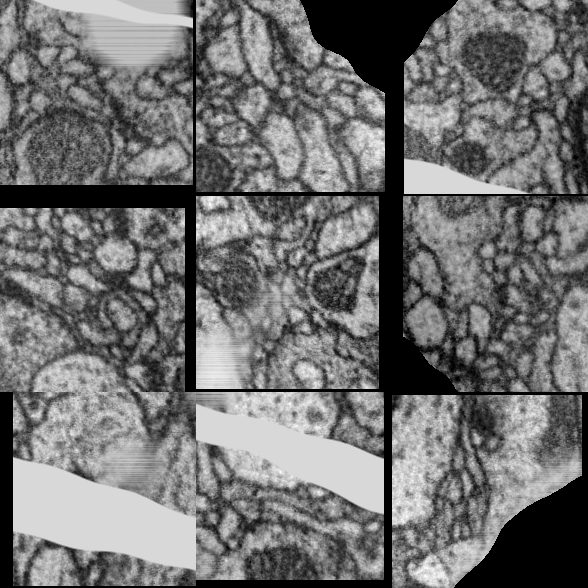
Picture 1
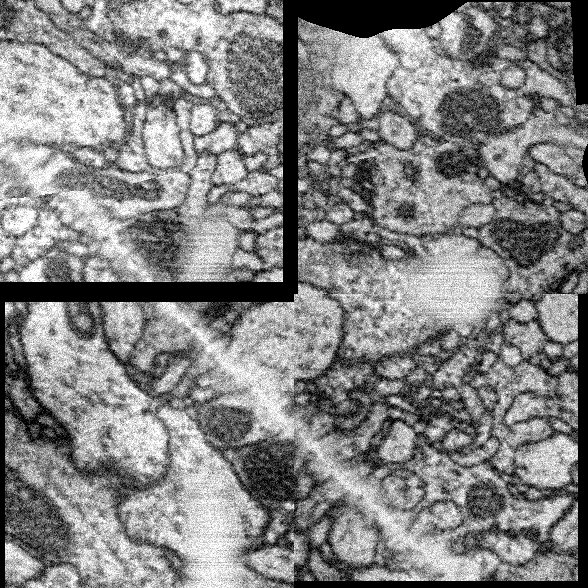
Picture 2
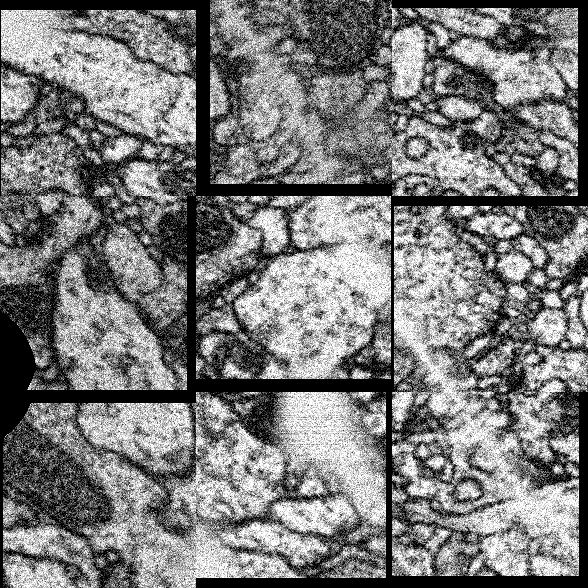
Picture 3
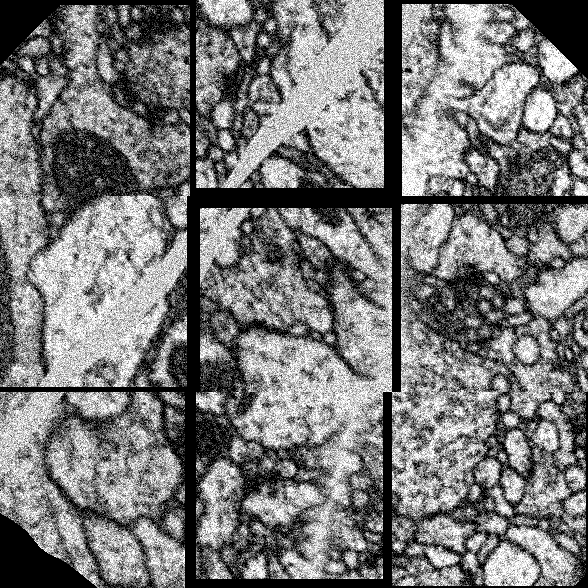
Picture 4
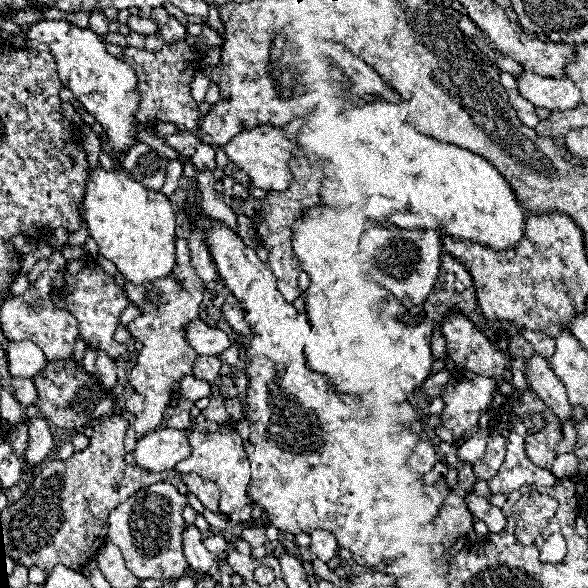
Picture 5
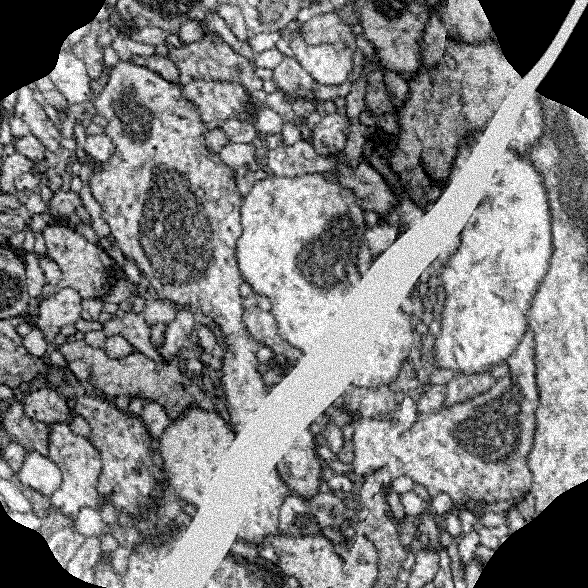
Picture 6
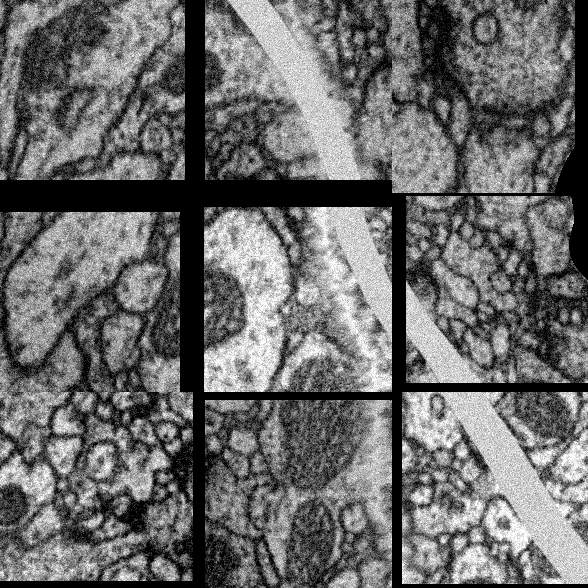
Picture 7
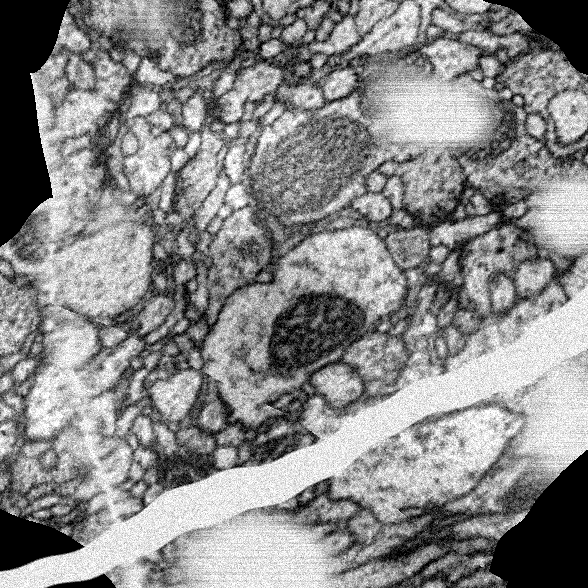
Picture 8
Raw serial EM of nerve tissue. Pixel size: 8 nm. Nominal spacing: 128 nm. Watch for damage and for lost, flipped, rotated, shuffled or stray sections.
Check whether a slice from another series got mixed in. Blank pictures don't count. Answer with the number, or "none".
none

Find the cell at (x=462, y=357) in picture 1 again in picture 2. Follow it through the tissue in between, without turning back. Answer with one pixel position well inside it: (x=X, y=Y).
(x=262, y=76)

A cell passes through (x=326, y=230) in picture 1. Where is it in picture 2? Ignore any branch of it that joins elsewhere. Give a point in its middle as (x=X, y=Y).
(x=124, y=320)

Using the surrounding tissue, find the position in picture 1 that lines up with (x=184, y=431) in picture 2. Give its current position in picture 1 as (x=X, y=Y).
(x=47, y=452)

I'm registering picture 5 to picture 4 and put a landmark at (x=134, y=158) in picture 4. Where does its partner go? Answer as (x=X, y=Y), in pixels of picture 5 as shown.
(x=263, y=82)

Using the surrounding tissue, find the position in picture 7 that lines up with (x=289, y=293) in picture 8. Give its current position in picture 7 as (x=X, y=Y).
(x=249, y=316)

